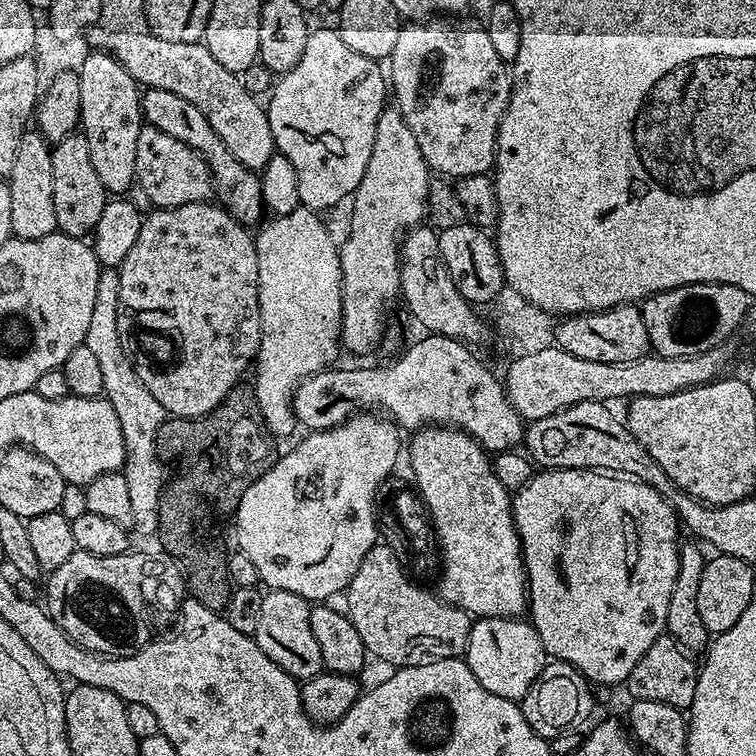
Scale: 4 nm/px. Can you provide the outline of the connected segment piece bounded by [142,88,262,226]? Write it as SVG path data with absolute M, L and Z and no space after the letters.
M149 88L142 96L142 116L147 127L162 130L162 134L170 134L178 138L178 142L186 142L186 146L193 148L207 162L212 171L212 183L219 203L239 224L256 226L261 223L262 201L259 175L248 169L241 160L236 160L234 154L230 154L230 150L226 150L222 138L214 134L210 122L206 122L198 106L186 102L186 98L178 98L178 94L170 94L170 90Z

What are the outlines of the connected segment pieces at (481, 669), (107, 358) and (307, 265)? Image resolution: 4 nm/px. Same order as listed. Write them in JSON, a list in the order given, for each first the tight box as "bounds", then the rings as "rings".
[{"bounds":[463,616,546,701],"rings":[[[481,616],[473,619],[468,648],[463,659],[468,669],[498,698],[521,701],[524,695],[534,686],[542,674],[546,663],[546,653],[542,638],[538,638],[535,628],[524,618],[510,616]]]},{"bounds":[84,267,166,537],"rings":[[[105,267],[98,278],[98,294],[94,297],[94,314],[90,317],[90,327],[86,330],[84,343],[90,346],[102,369],[102,382],[104,383],[104,396],[114,406],[114,414],[118,414],[118,422],[122,422],[122,434],[124,445],[126,446],[126,457],[123,466],[123,474],[126,478],[128,489],[130,490],[130,503],[134,509],[133,529],[144,536],[152,537],[160,528],[160,495],[166,487],[166,475],[164,468],[160,465],[162,461],[161,453],[158,451],[158,437],[160,435],[160,425],[166,419],[166,413],[162,402],[146,390],[142,378],[134,370],[126,350],[122,346],[122,338],[118,334],[118,314],[120,313],[120,274],[115,267]]]},{"bounds":[254,206,342,438],"rings":[[[299,206],[285,216],[273,215],[269,224],[259,225],[260,233],[254,236],[260,299],[260,349],[254,361],[254,391],[262,418],[274,438],[292,436],[298,429],[292,409],[296,387],[307,376],[335,365],[336,355],[342,352],[340,250],[320,219],[321,213]]]}]

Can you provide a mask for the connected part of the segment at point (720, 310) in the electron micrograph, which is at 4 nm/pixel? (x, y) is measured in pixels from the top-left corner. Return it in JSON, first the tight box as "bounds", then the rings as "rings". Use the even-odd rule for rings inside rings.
{"bounds":[640,284,750,356],"rings":[[[687,284],[670,290],[655,292],[643,301],[640,313],[646,322],[646,334],[651,351],[658,356],[693,356],[702,354],[714,346],[733,339],[739,324],[743,325],[748,318],[750,297],[746,290],[729,284]]]}

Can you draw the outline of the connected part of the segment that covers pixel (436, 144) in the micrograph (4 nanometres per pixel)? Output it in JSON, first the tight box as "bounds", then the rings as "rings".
{"bounds":[390,18,512,178],"rings":[[[428,18],[423,22],[405,23],[401,27],[398,34],[398,43],[394,45],[390,57],[390,63],[392,63],[392,72],[390,68],[390,92],[393,97],[396,95],[394,106],[399,109],[406,126],[410,126],[410,134],[414,134],[414,138],[418,138],[418,150],[422,150],[422,158],[426,158],[429,169],[444,178],[488,174],[493,171],[496,163],[496,139],[500,129],[500,119],[504,117],[504,111],[508,109],[508,99],[512,93],[512,77],[509,65],[502,58],[498,58],[494,45],[490,42],[487,27],[480,25],[479,28],[478,25],[471,24],[470,21],[464,19],[468,18]]]}

